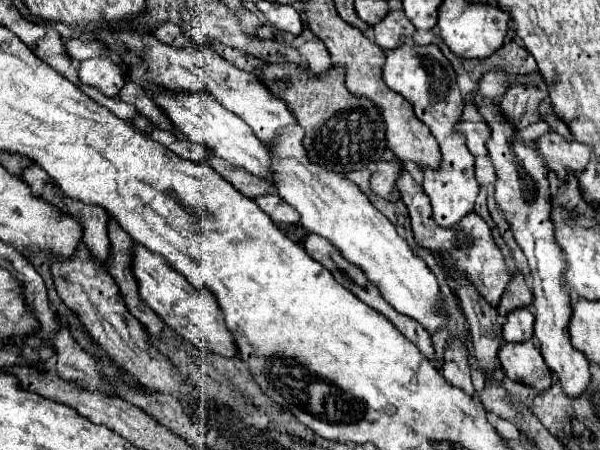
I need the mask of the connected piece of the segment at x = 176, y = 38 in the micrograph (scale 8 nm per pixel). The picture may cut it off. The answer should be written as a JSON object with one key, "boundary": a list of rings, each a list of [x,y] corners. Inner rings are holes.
{"boundary":[[[162,22],[160,26],[154,28],[154,36],[160,40],[160,42],[166,42],[166,44],[172,44],[172,46],[194,46],[190,38],[186,38],[180,28],[176,24],[170,24],[170,22]]]}

